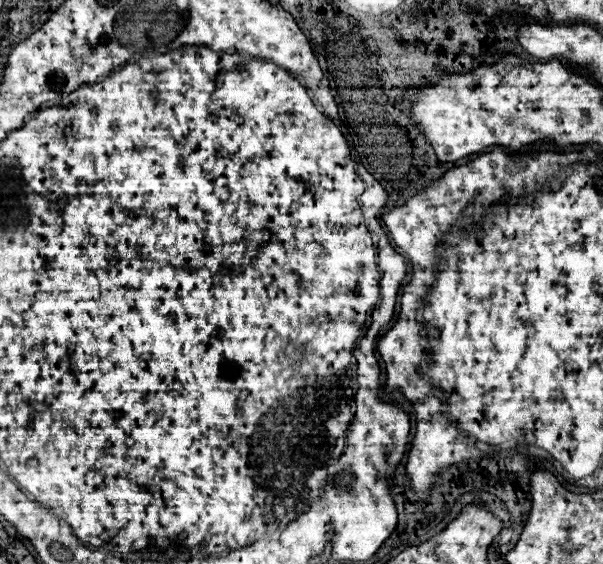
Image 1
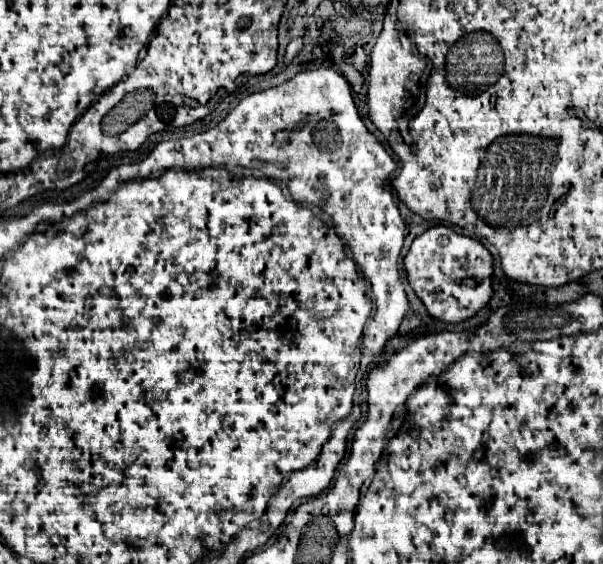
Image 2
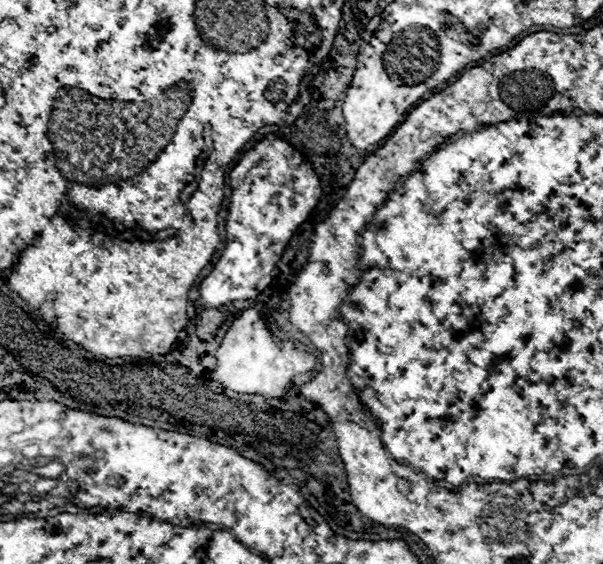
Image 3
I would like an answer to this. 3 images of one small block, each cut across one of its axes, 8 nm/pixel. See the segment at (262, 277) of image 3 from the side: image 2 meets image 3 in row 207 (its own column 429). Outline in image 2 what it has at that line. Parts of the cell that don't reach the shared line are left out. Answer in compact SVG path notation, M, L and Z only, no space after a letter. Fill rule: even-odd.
M446 226L430 228L412 242L404 258L404 270L412 290L424 302L428 314L442 322L462 322L474 316L492 296L490 252L478 240L460 236ZM466 256L474 256L474 276L468 274Z

